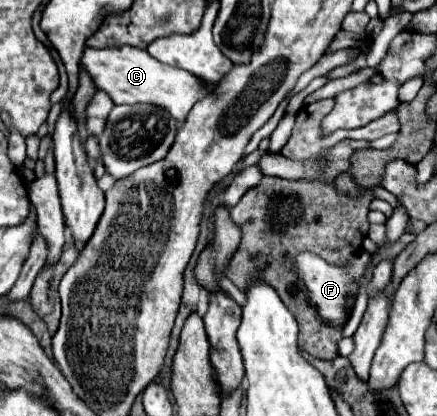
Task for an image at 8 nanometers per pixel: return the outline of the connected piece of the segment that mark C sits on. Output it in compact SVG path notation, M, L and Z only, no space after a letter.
M85 47L79 67L89 73L95 87L105 91L115 105L135 105L135 103L151 103L171 111L177 119L179 127L183 125L191 107L205 95L209 95L215 87L205 87L197 81L197 77L185 73L183 69L169 67L165 63L157 63L145 49L137 47L113 47L113 49L93 49Z

